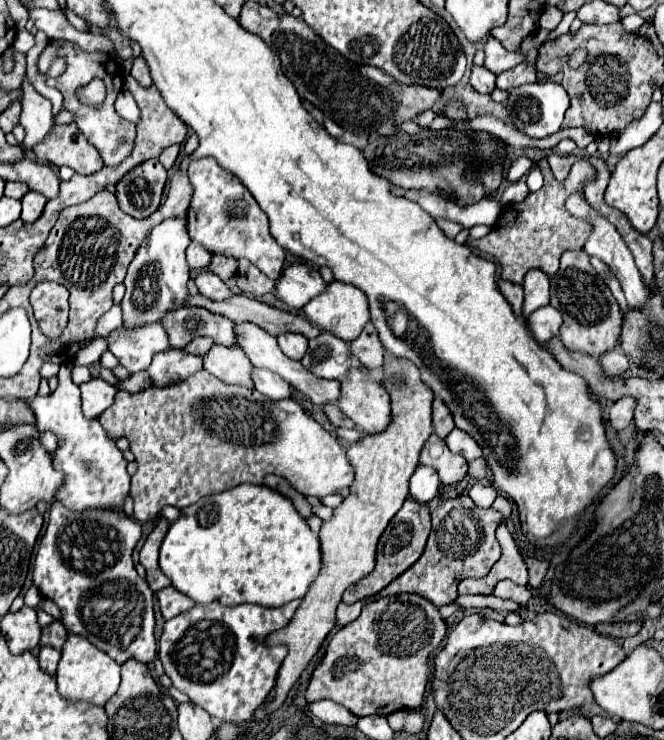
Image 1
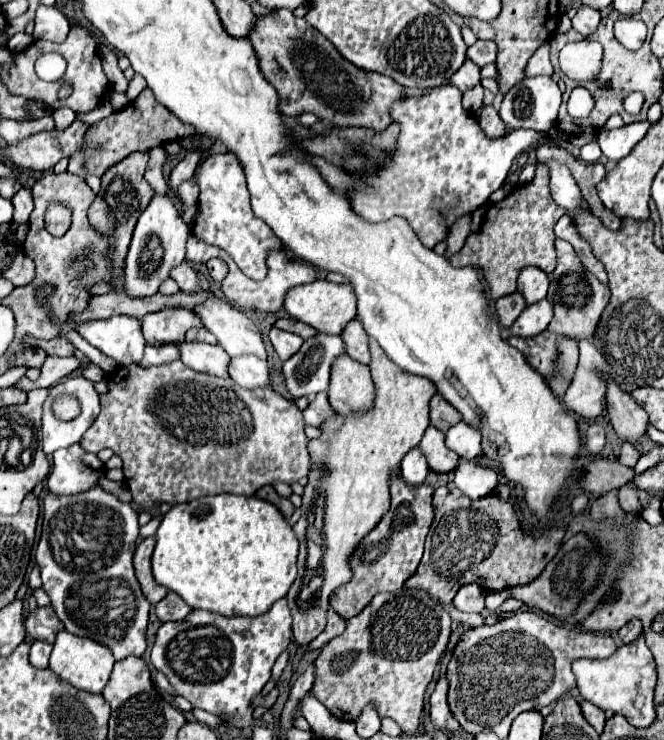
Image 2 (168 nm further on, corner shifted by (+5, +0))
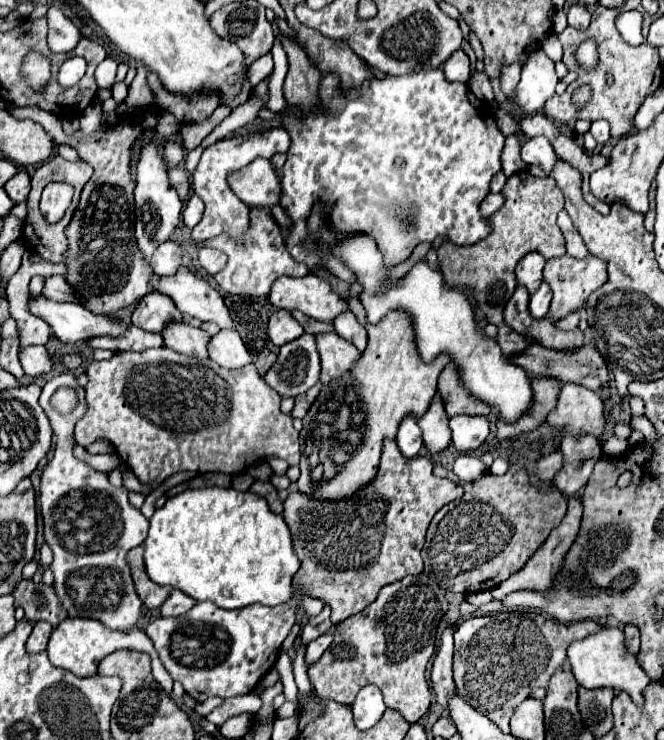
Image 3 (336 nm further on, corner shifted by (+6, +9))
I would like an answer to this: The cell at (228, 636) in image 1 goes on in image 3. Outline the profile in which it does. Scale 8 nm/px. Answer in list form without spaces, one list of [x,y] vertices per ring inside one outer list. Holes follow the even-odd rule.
[[[198,601],[188,613],[178,617],[158,617],[146,627],[146,635],[152,639],[164,669],[174,681],[184,685],[184,691],[192,695],[198,703],[208,697],[238,697],[252,693],[260,679],[274,667],[282,641],[288,637],[292,625],[296,623],[296,605],[280,603],[274,607],[268,605],[246,605],[240,609],[220,609],[210,601]]]

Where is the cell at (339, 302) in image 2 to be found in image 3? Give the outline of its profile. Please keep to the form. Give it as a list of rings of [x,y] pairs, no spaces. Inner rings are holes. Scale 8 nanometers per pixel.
[[[316,273],[306,277],[282,277],[274,281],[268,299],[278,309],[298,309],[304,315],[326,323],[332,323],[342,311],[348,309],[346,301],[332,291],[326,279]]]

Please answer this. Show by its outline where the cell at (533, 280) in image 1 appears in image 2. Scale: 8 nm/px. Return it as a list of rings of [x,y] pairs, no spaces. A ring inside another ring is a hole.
[[[523,268],[517,280],[517,290],[523,294],[527,304],[535,304],[547,296],[547,286],[549,278],[543,270],[539,268]]]

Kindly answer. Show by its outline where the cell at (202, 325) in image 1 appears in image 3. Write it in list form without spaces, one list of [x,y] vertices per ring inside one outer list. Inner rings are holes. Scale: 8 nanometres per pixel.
[[[160,291],[144,295],[132,313],[132,325],[150,333],[160,333],[172,321],[184,321],[184,315],[176,309],[174,301]]]

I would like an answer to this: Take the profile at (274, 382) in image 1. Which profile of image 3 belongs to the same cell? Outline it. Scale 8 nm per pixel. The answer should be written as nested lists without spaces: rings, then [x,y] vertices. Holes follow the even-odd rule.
[[[224,329],[218,335],[214,335],[208,345],[208,353],[210,353],[212,361],[216,361],[218,365],[222,365],[230,371],[234,371],[234,369],[238,371],[244,365],[252,363],[252,355],[236,331]]]

